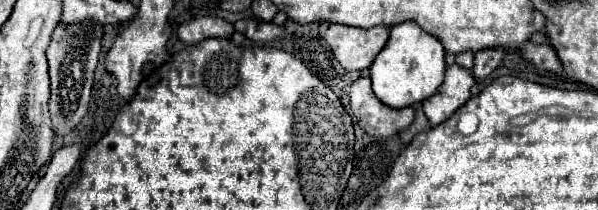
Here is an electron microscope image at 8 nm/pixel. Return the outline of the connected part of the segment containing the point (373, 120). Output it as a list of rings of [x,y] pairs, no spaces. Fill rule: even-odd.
[[[361,76],[351,86],[351,114],[371,136],[393,136],[413,122],[413,108],[389,108],[371,90],[371,80]]]

